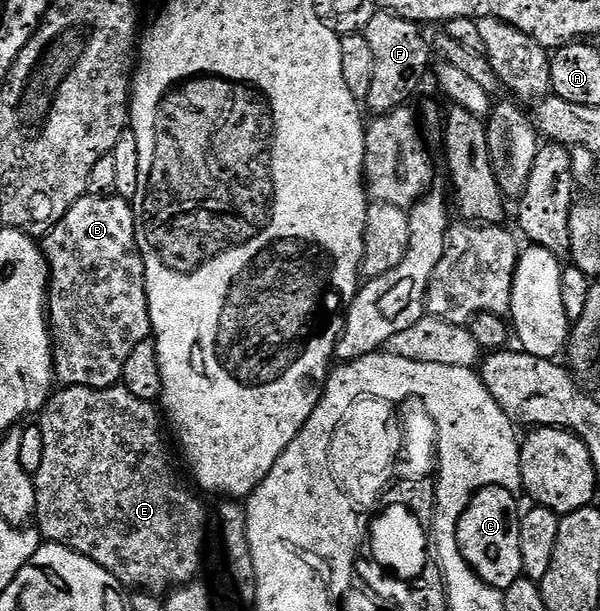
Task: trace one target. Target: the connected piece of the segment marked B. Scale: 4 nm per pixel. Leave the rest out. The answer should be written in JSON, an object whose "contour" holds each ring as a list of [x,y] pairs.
{"contour":[[[85,195],[43,236],[42,250],[48,262],[46,314],[52,332],[55,378],[69,387],[117,386],[134,348],[152,335],[146,273],[136,240],[136,218],[131,202],[119,197]]]}

